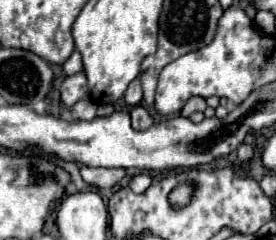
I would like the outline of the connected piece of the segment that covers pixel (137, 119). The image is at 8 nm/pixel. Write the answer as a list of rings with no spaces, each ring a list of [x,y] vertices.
[[[140,104],[130,110],[130,118],[132,118],[132,128],[136,128],[136,130],[146,130],[146,128],[150,128],[154,124],[152,116]]]

